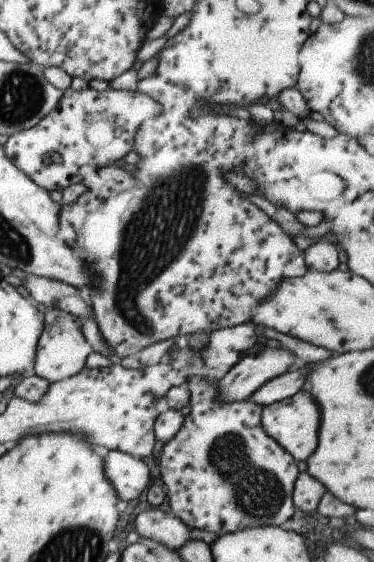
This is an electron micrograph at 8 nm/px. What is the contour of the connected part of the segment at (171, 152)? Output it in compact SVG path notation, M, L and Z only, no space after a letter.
M175 111L164 113L160 117L154 117L154 119L148 119L140 125L135 135L134 145L132 145L132 150L138 153L140 157L136 164L136 171L131 173L137 182L132 193L114 193L112 191L112 195L106 196L106 201L100 203L100 199L90 199L90 195L94 195L94 193L88 191L88 195L78 197L74 203L68 205L68 203L62 202L60 205L58 231L52 237L58 241L64 241L68 247L78 251L86 259L88 269L92 273L96 273L98 277L102 273L102 277L104 277L102 289L98 289L90 295L92 297L92 309L94 309L94 319L98 323L100 335L102 335L104 343L110 345L112 353L116 353L115 357L118 357L118 361L128 357L129 354L137 356L140 350L148 347L148 345L176 337L176 335L190 335L190 333L192 335L192 333L214 331L230 327L230 325L240 325L253 321L256 317L256 307L278 289L278 283L282 283L282 279L302 277L309 270L304 261L304 252L296 245L295 241L262 209L244 198L242 193L233 188L224 177L228 171L244 175L244 167L248 167L248 157L250 157L247 147L250 145L250 141L254 139L257 129L258 126L251 120L239 118L235 114L225 111L203 117L196 115L196 112Z

